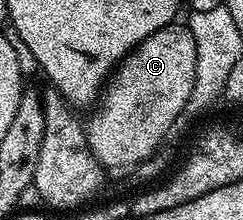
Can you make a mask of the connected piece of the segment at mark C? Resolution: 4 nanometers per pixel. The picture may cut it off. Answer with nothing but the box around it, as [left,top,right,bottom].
[87,23,196,171]

